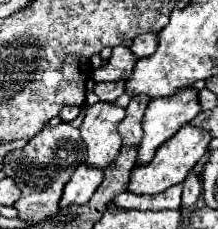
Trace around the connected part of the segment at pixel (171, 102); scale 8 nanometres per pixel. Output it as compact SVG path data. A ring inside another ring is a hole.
M181 90L171 98L151 100L143 116L143 140L137 146L137 166L153 160L157 148L165 144L183 124L191 122L199 112L197 90Z

